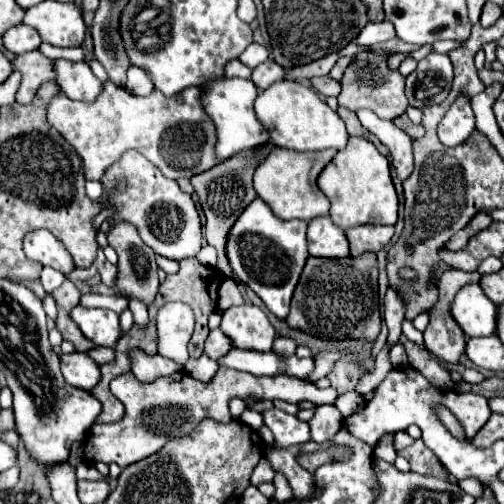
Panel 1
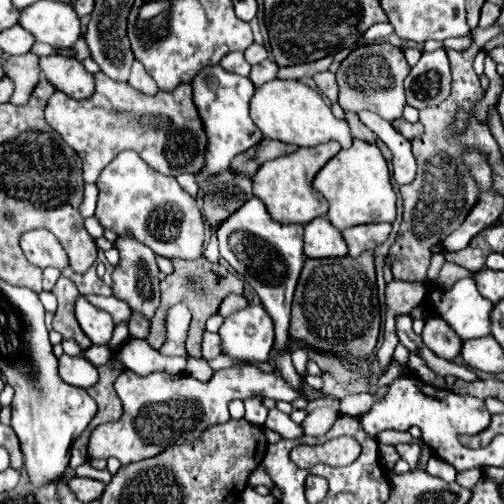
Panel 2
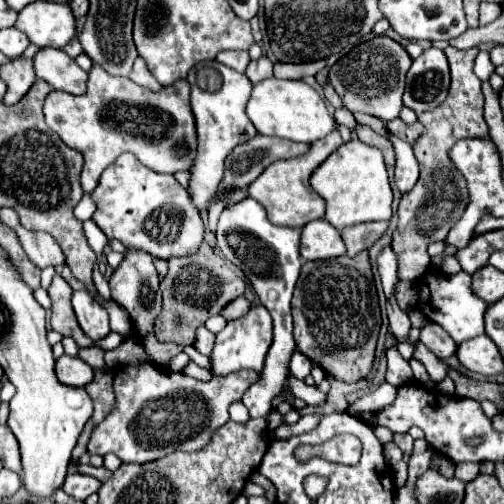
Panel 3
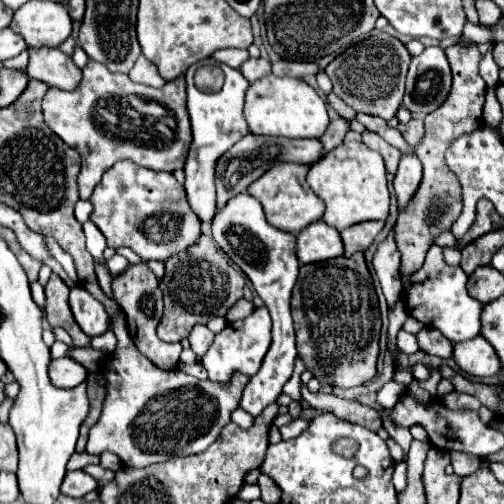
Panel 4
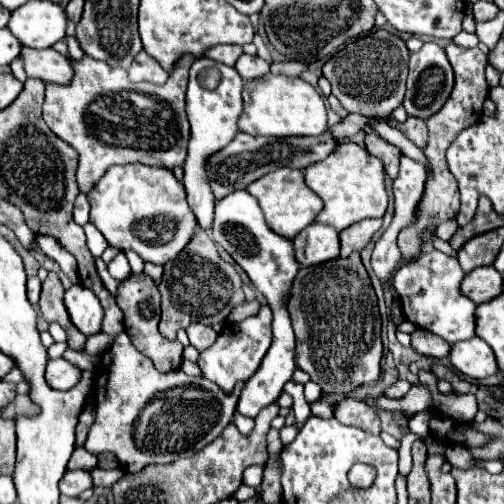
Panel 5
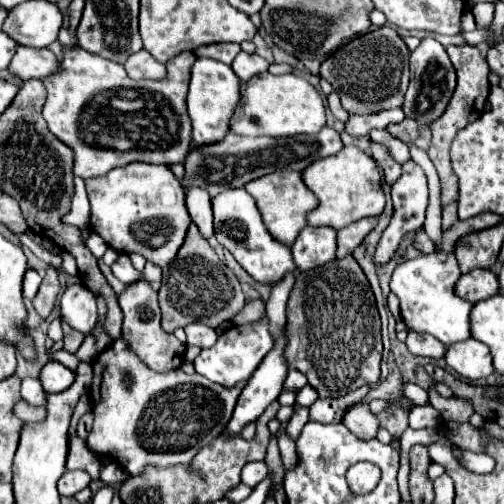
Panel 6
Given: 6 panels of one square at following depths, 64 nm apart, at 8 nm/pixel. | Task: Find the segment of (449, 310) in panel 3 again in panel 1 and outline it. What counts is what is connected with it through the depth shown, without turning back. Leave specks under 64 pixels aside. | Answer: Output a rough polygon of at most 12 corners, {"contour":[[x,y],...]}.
{"contour":[[464,286],[452,316],[468,338],[494,334],[498,306]]}

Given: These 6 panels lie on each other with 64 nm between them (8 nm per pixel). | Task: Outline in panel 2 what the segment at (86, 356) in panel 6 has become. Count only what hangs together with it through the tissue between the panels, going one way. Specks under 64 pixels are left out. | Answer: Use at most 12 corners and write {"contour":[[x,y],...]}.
{"contour":[[128,322],[116,326],[110,348],[122,344],[128,336]]}

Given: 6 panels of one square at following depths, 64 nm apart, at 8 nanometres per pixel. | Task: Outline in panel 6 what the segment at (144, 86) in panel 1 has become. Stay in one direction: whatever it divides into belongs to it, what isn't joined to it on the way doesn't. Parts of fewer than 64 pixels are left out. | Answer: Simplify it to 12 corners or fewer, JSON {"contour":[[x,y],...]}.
{"contour":[[146,50],[132,54],[124,68],[132,80],[164,80],[166,66]]}

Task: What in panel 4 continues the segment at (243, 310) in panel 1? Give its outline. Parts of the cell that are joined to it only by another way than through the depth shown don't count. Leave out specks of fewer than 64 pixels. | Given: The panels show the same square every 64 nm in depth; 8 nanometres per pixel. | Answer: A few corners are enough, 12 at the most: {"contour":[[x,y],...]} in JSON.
{"contour":[[258,306],[230,322],[202,356],[208,378],[254,376],[270,348],[270,314]]}

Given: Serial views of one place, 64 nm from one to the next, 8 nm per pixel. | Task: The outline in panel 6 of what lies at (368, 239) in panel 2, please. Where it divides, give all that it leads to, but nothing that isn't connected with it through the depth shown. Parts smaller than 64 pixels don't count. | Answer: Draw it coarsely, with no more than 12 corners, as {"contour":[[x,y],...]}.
{"contour":[[364,218],[338,230],[338,258],[352,254],[376,228]]}

